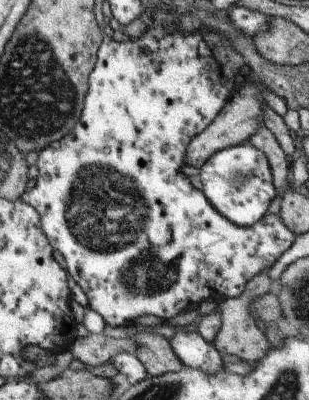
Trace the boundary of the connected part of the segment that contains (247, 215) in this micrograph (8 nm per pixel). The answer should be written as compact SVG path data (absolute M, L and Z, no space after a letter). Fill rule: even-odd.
M252 143L227 147L214 153L200 168L202 193L210 205L228 219L242 227L250 227L266 216L270 202L276 197L271 166L263 151Z

